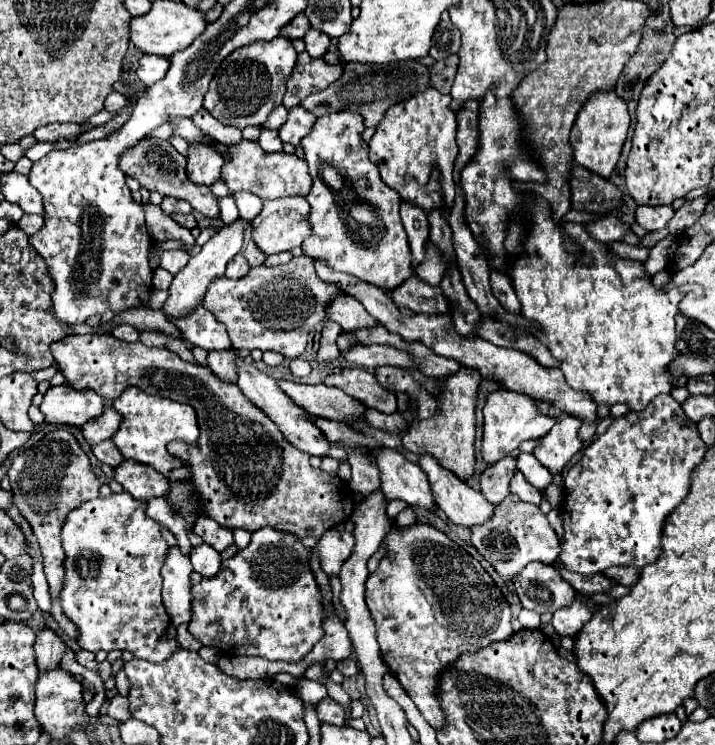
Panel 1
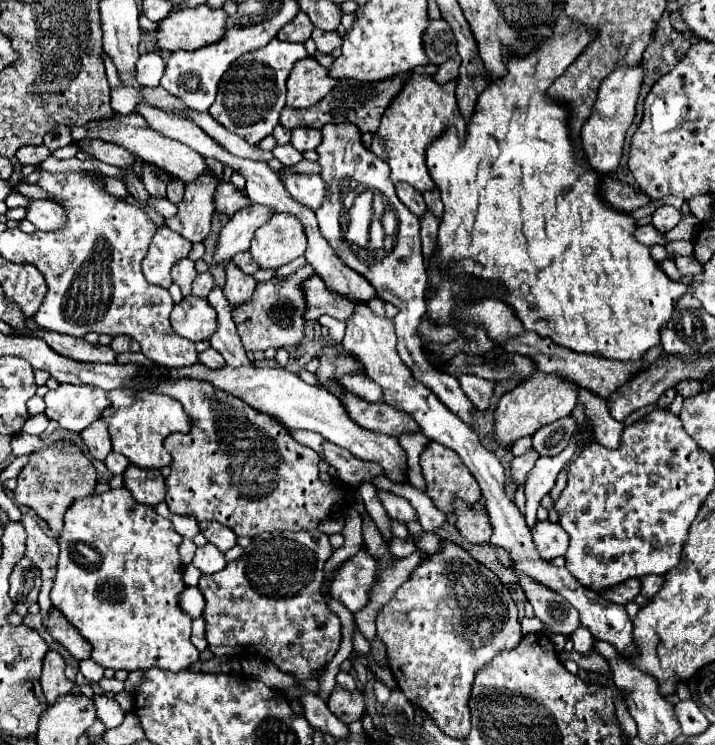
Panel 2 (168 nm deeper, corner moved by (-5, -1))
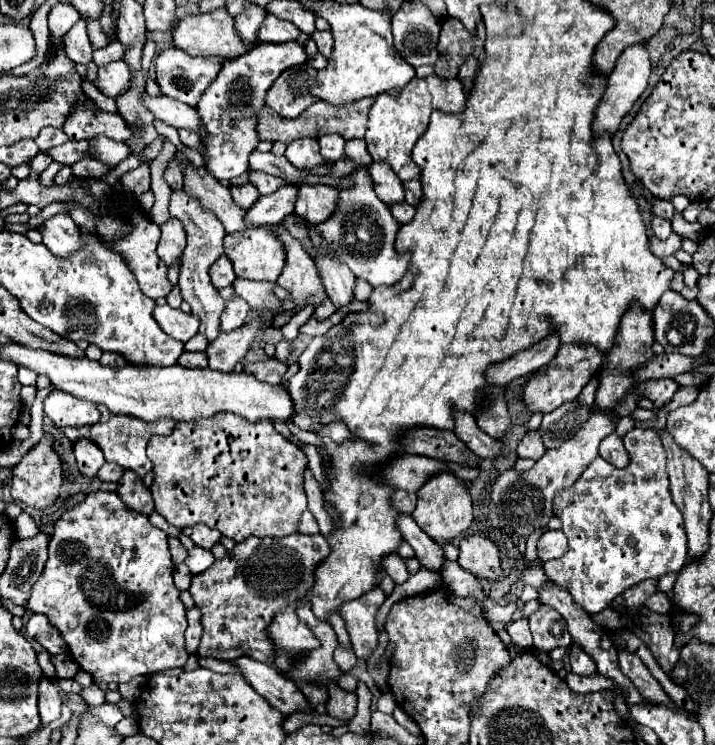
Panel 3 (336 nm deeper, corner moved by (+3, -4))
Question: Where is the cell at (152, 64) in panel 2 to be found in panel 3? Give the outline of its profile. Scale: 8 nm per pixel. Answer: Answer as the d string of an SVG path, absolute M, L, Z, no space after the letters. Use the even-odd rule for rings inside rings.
M117 60L107 66L101 66L97 70L97 78L93 80L93 84L101 94L117 98L121 92L125 92L125 88L129 88L129 80L131 80L129 66L123 60Z

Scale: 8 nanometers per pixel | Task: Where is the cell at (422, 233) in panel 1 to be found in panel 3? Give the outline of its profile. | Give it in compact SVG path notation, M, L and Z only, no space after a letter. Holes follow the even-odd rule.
M371 162L367 166L367 172L373 180L373 190L385 204L403 202L403 184L397 178L397 174L389 168L385 162Z

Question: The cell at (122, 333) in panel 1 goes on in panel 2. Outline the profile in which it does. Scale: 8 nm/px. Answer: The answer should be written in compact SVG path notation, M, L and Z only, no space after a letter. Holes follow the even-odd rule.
M119 335L119 337L113 337L111 349L113 349L115 353L125 353L125 351L133 351L133 353L137 353L137 351L139 351L139 345L137 345L137 341L129 339L127 335Z

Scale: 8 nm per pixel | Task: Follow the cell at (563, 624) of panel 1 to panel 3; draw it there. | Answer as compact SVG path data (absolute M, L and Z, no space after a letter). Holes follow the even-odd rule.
M577 644L571 646L569 664L571 664L571 670L573 670L575 674L581 674L581 676L591 676L591 674L597 672L597 666L595 666L593 658L591 658L587 652L583 652L583 648L577 646Z

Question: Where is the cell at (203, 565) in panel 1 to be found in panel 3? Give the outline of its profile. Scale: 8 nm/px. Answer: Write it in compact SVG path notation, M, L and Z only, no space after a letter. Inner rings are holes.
M195 546L195 548L189 550L189 556L187 556L185 564L189 566L191 574L201 574L201 572L205 572L205 570L213 564L213 560L215 560L215 558L213 558L211 550L205 550L205 548Z

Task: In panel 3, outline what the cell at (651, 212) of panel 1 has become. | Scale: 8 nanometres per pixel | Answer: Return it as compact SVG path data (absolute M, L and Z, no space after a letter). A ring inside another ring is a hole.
M653 216L653 234L661 240L665 240L671 234L671 222L663 220L659 216Z

